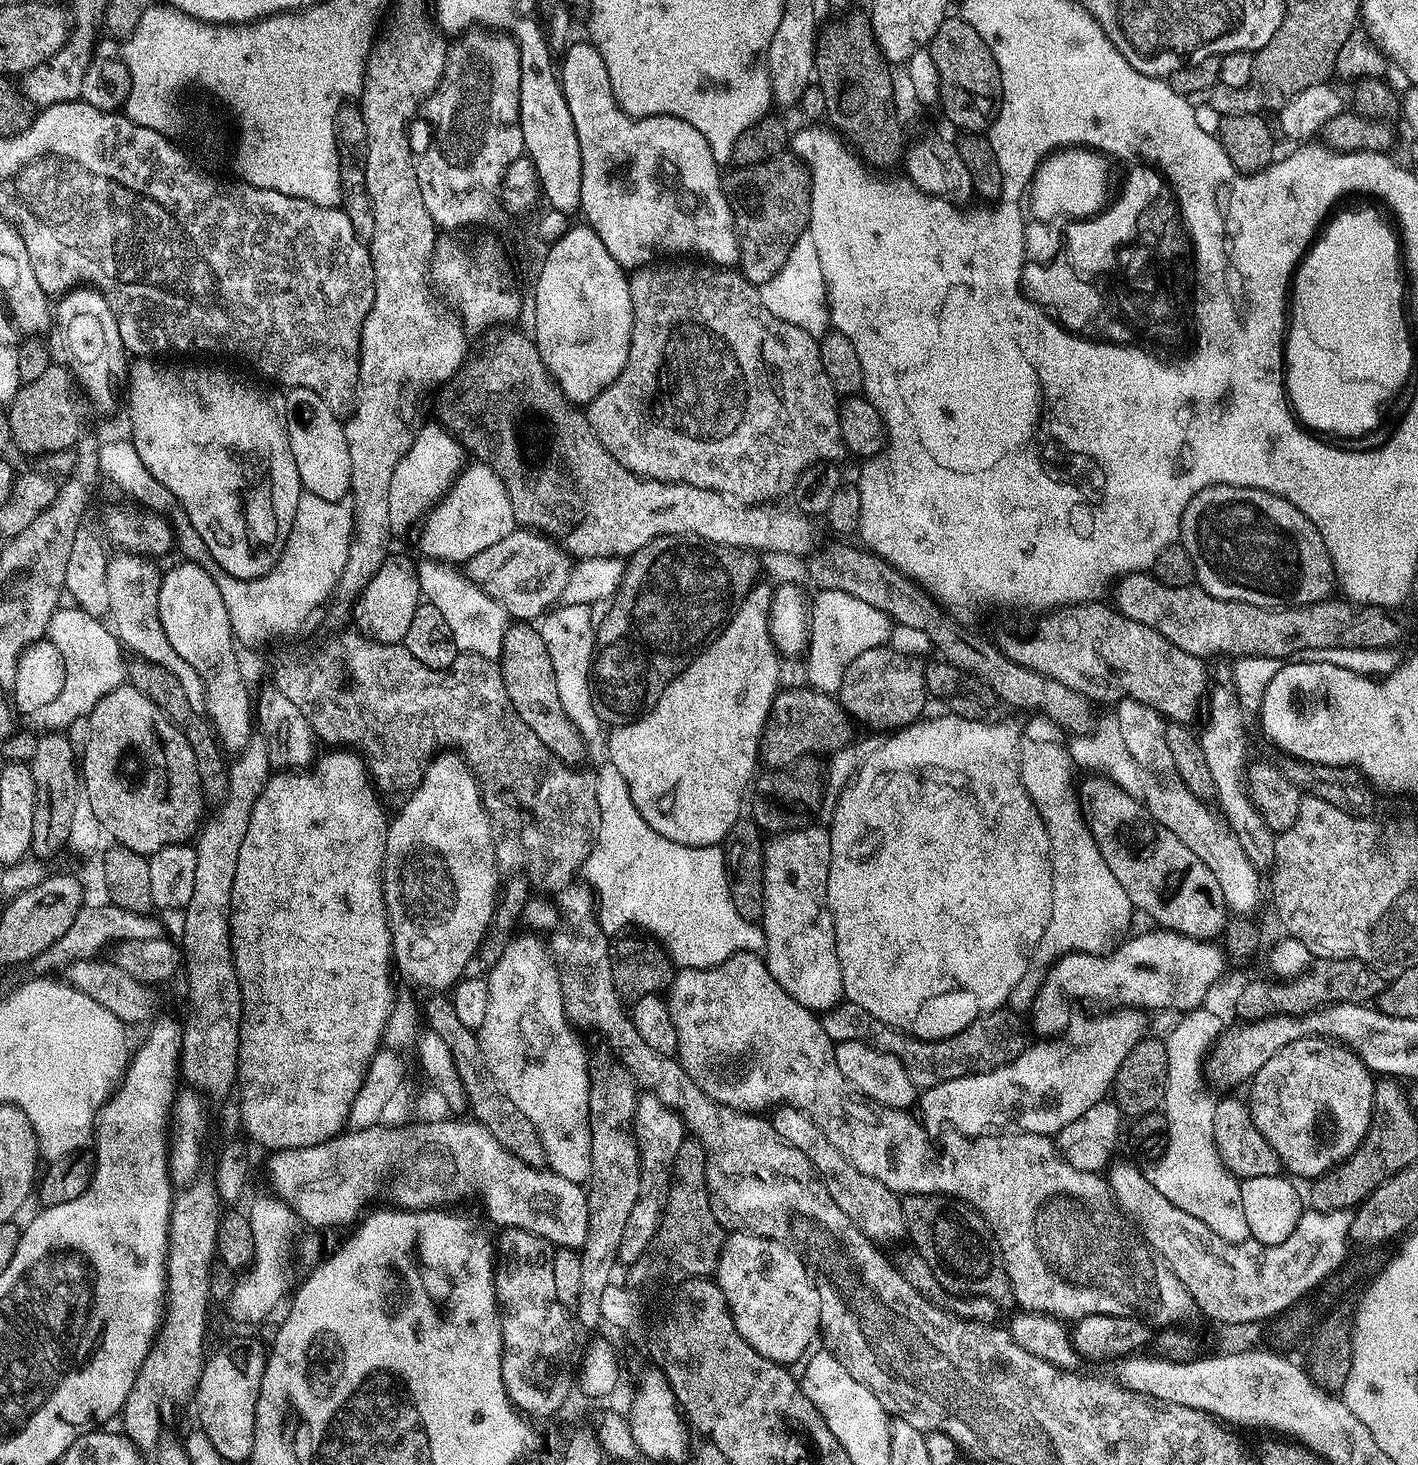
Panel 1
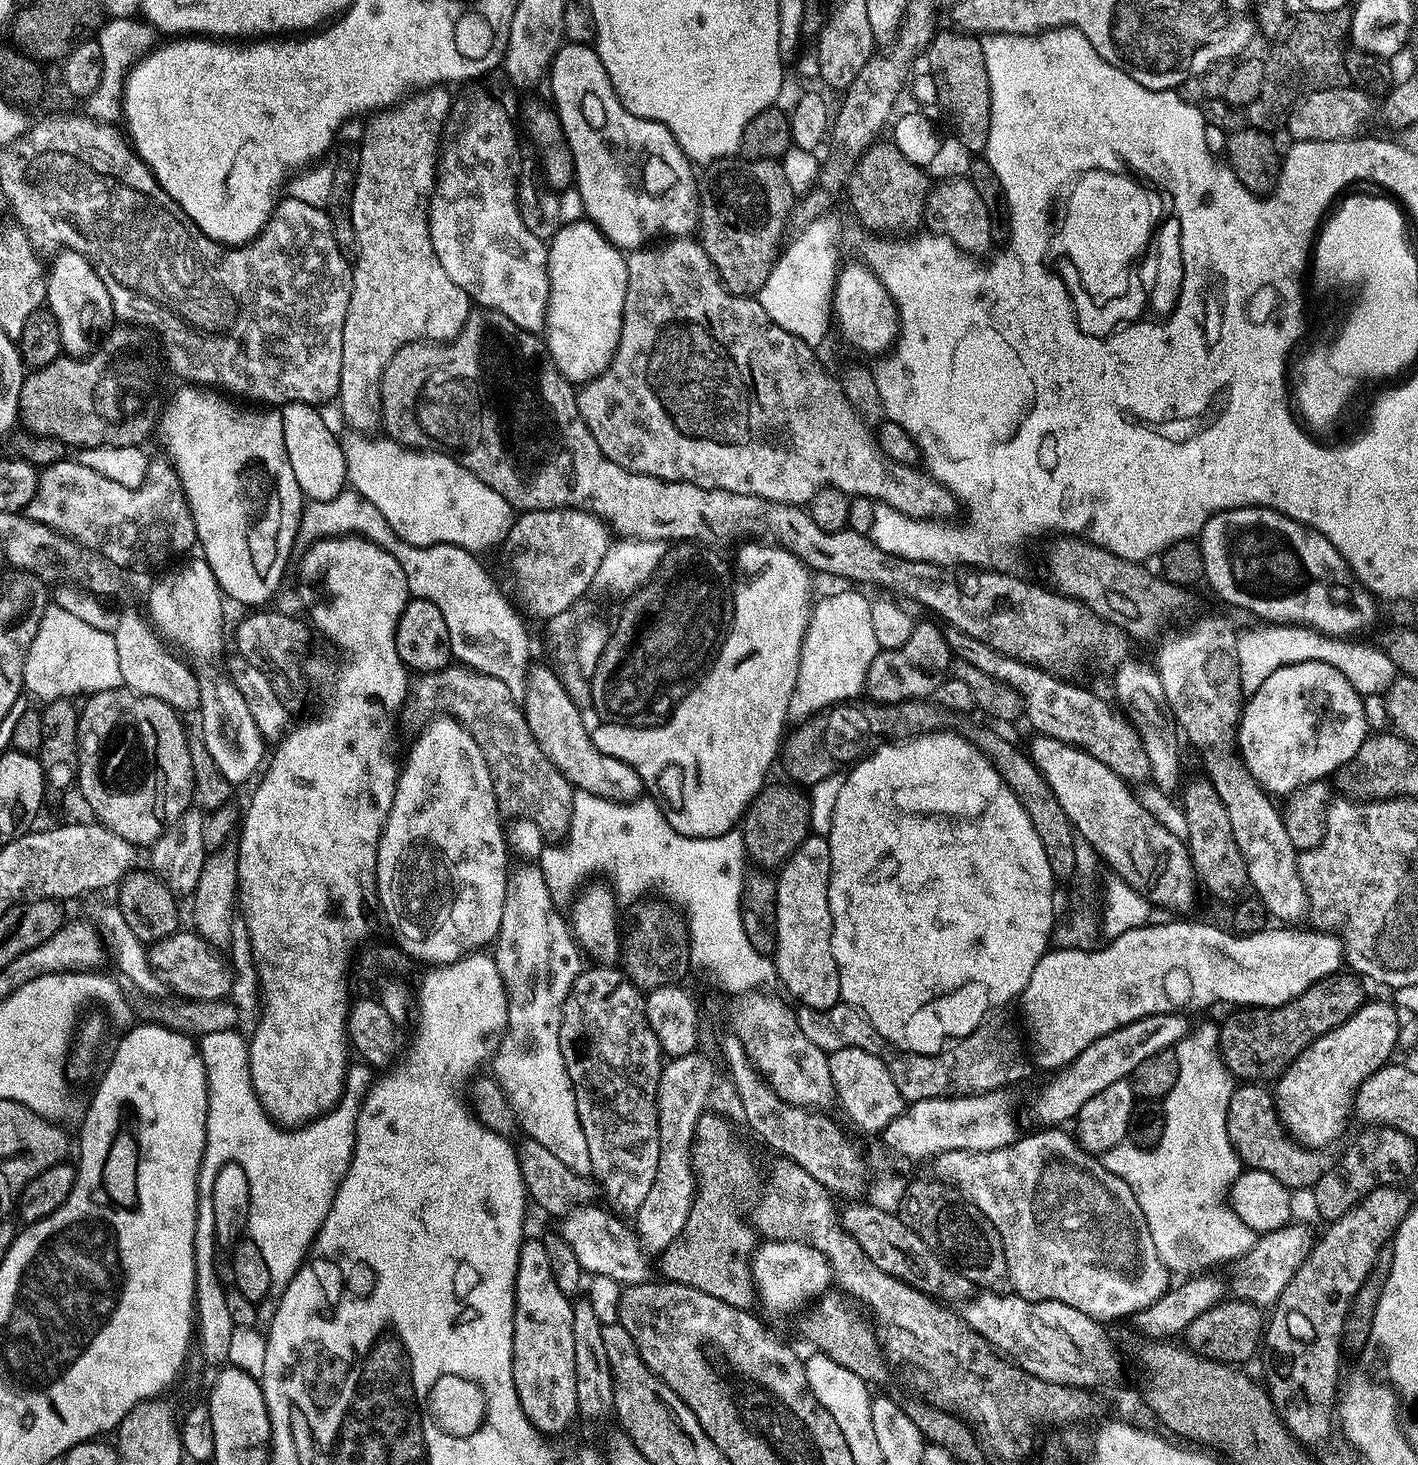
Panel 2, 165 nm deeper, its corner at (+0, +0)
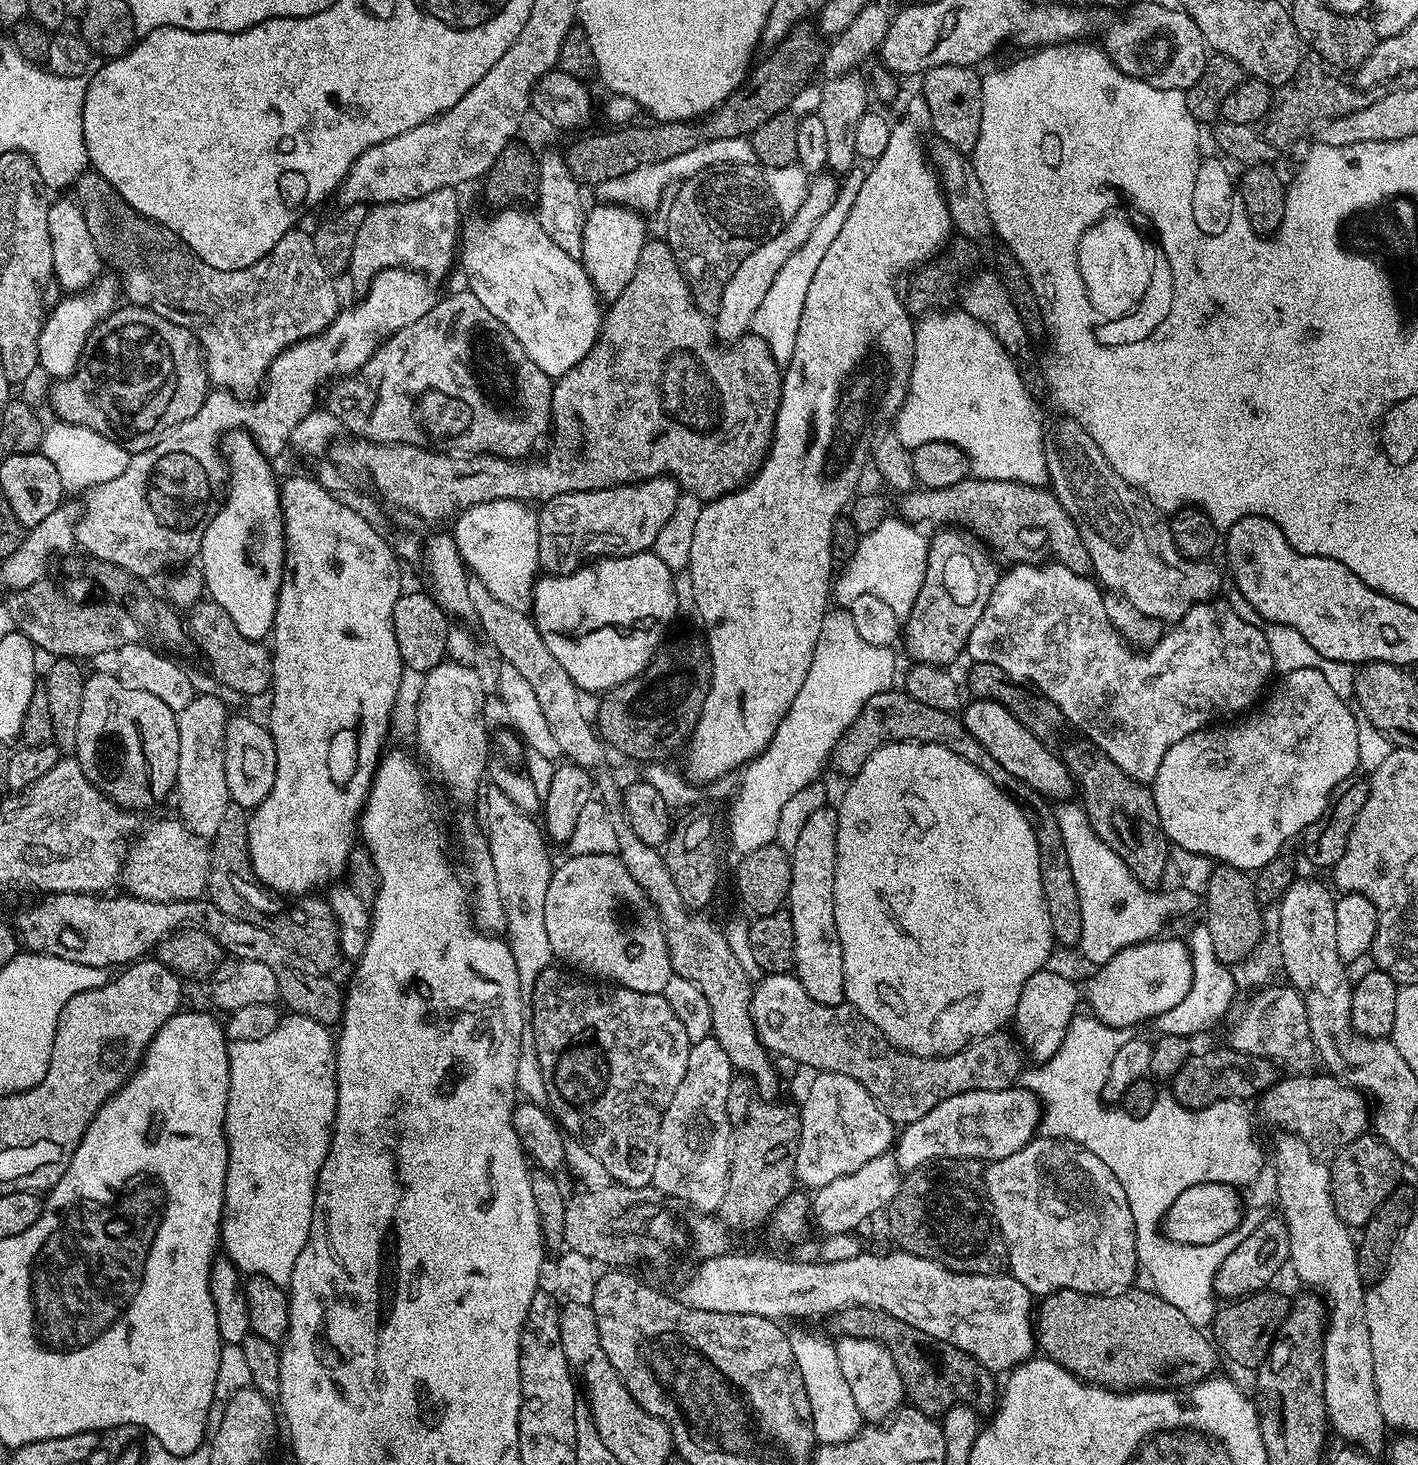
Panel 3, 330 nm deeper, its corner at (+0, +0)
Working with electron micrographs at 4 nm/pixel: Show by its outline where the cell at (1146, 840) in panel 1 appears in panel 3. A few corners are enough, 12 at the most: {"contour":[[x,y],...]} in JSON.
{"contour":[[974,698],[966,730],[1014,778],[1056,802],[1074,773],[998,702]]}

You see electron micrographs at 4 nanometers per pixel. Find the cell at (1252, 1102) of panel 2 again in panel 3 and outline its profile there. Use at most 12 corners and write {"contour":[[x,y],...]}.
{"contour":[[1292,1074],[1259,1097],[1280,1130],[1335,1154],[1369,1131],[1360,1089]]}

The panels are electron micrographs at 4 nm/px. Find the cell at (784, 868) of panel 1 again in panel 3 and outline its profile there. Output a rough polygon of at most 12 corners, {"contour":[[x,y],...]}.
{"contour":[[838,811],[812,815],[790,850],[794,975],[845,1003],[834,926]]}

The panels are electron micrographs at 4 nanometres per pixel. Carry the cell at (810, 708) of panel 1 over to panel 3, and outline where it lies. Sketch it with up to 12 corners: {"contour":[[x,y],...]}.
{"contour":[[874,694],[832,751],[851,778],[884,744],[941,744],[1024,812],[1040,847],[1052,939],[1075,949],[1082,906],[1053,805],[957,713]]}

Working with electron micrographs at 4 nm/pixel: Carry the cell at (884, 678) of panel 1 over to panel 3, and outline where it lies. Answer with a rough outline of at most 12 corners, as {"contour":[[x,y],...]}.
{"contour":[[944,526],[902,624],[918,664],[968,647],[1002,575],[983,540]]}

